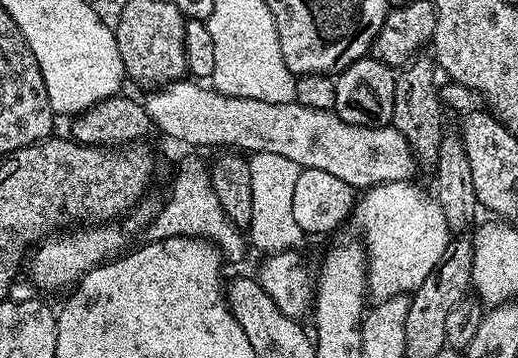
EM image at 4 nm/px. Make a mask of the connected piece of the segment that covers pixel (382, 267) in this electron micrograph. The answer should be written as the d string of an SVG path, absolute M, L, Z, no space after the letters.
M414 181L386 182L372 186L367 194L358 199L358 213L363 213L363 235L361 241L367 251L367 288L375 300L398 298L410 295L437 268L445 256L445 248L452 240L452 232L445 224L445 212L441 204L430 193L418 190Z

